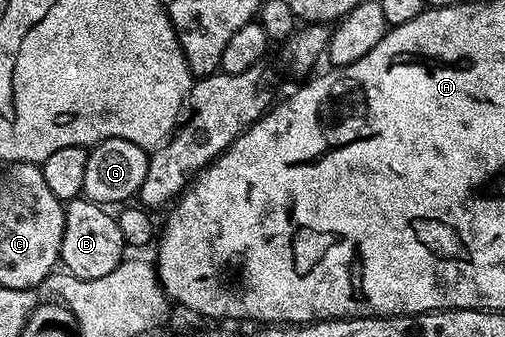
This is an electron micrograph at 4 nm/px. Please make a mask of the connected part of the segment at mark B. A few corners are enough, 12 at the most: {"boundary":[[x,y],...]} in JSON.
{"boundary":[[84,198],[65,204],[60,263],[80,280],[121,265],[116,215]]}

